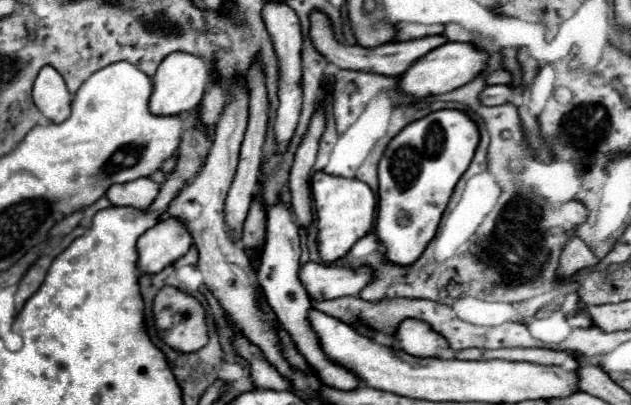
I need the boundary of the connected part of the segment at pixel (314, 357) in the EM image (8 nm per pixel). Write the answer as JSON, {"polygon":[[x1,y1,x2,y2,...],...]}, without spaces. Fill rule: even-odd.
{"polygon":[[275,205,267,209,267,235,265,235,265,249,263,249,263,257,261,257,261,267,257,271,257,279,259,285,267,297,267,303,271,305,271,309,275,311,279,323,289,331,291,339,295,341,297,349,307,357,307,363,317,371,321,383,331,385,335,389,355,389,359,385,359,379,335,365,333,361,327,361,319,339,315,337,313,329,307,323,307,311,311,309,311,301,307,297,307,291,303,289,297,271,299,271,299,255,301,255,301,247,299,247,299,233,297,233,297,225,291,221,291,213,287,207,283,205]]}

